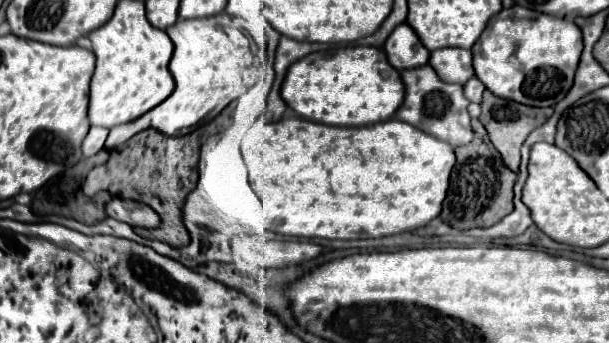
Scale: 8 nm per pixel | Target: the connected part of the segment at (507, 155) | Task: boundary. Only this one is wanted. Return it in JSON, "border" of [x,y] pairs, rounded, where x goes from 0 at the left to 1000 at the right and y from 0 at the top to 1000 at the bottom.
{"border":[[[796,262],[793,292],[790,292],[790,362],[796,367],[796,379],[803,385],[803,402],[810,414],[810,426],[819,437],[826,472],[833,478],[833,490],[839,490],[842,501],[852,501],[852,431],[859,420],[859,408],[865,402],[865,391],[872,379],[878,379],[882,367],[895,362],[898,344],[908,332],[908,315],[875,315],[875,309],[862,309],[862,303],[849,303],[849,297],[836,297],[826,286],[810,280],[803,262]]]}

